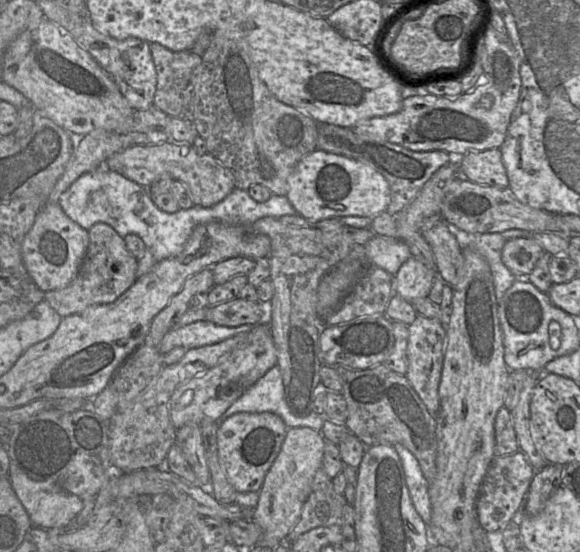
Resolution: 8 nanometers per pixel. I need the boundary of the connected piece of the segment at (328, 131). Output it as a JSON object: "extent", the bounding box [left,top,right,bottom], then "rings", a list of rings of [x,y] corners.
{"extent":[317,123,451,215],"rings":[[[318,123],[317,146],[321,150],[367,163],[380,172],[390,186],[390,201],[386,209],[390,215],[401,212],[417,196],[426,182],[451,161],[451,155],[445,151],[412,151],[377,136],[363,136],[354,132],[353,128],[330,123]]]}

